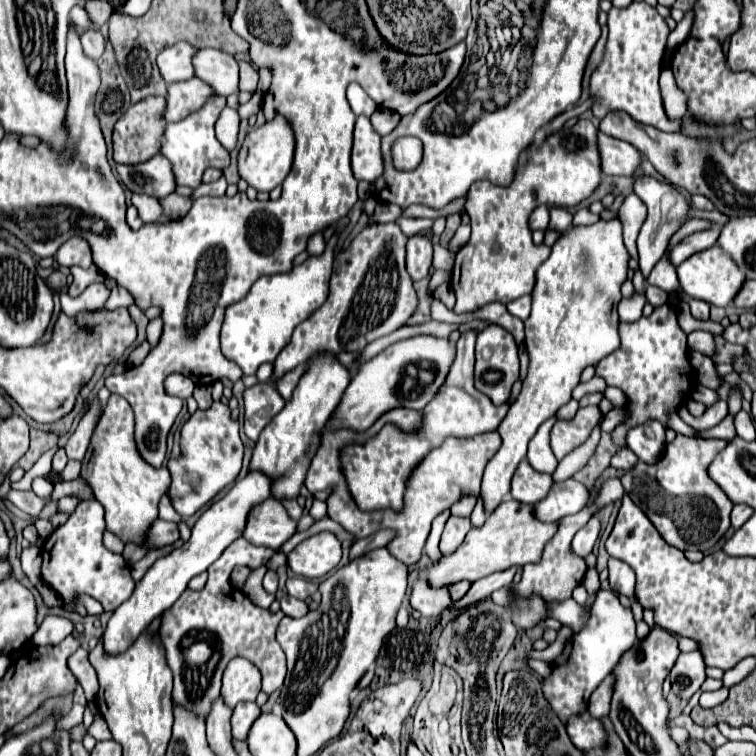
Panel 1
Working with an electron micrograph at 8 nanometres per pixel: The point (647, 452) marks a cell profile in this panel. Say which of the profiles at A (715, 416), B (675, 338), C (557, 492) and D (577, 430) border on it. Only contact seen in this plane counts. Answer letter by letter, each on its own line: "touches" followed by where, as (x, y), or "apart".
A: apart
B: touches (640, 424)
C: apart
D: apart

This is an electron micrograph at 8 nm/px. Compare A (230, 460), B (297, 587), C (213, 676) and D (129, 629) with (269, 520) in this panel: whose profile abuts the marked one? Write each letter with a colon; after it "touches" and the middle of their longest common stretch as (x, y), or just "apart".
A: apart
B: apart
C: touches (258, 545)
D: touches (249, 511)

